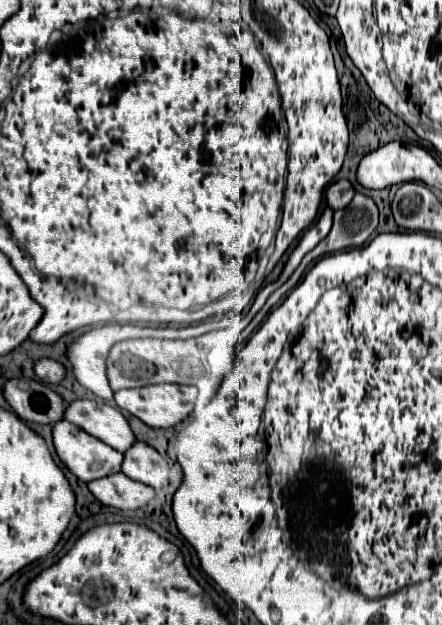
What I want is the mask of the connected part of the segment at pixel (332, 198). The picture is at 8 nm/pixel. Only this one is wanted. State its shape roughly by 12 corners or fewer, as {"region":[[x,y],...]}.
{"region":[[337,180],[327,188],[327,204],[345,208],[355,190],[349,180]]}

